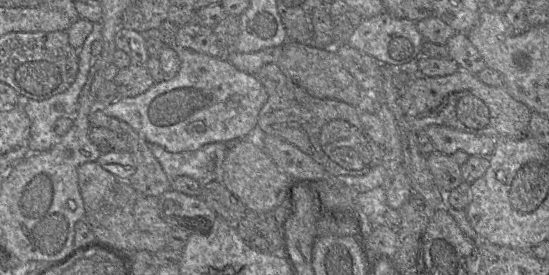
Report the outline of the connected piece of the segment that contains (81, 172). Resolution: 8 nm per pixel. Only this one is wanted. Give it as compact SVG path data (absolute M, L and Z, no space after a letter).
M96 161L78 167L78 185L87 210L96 210L109 196L118 179Z

